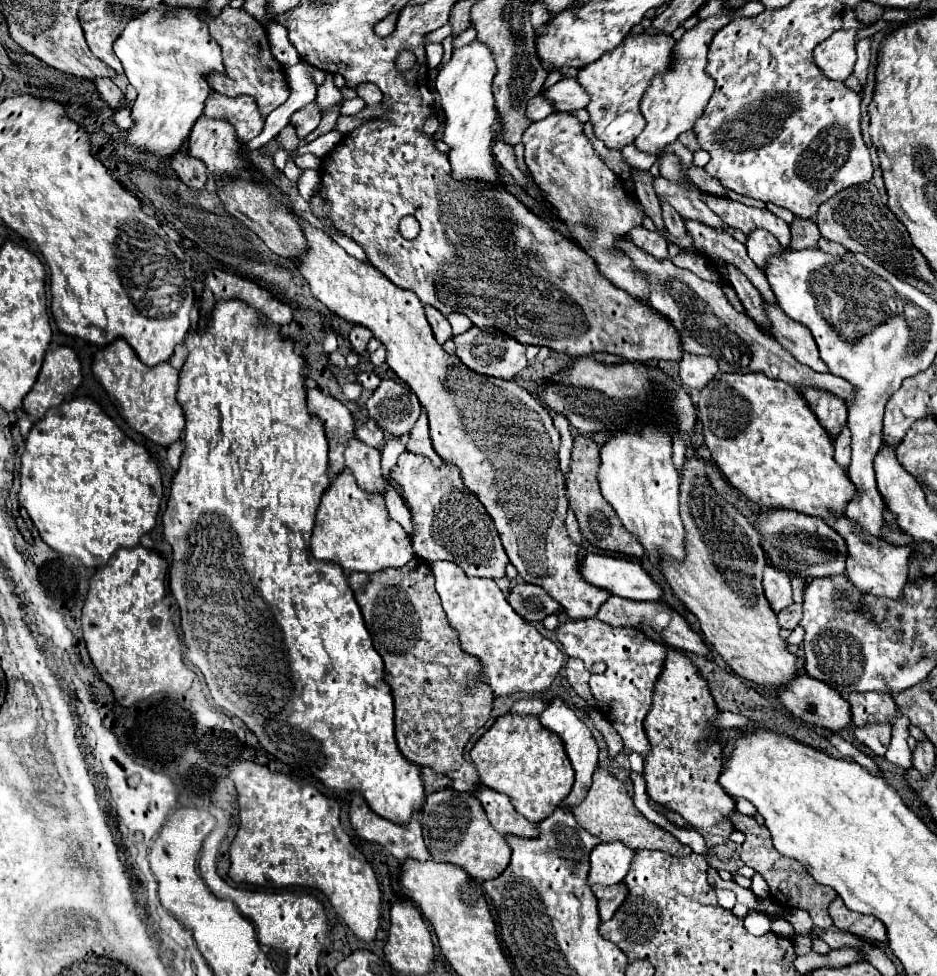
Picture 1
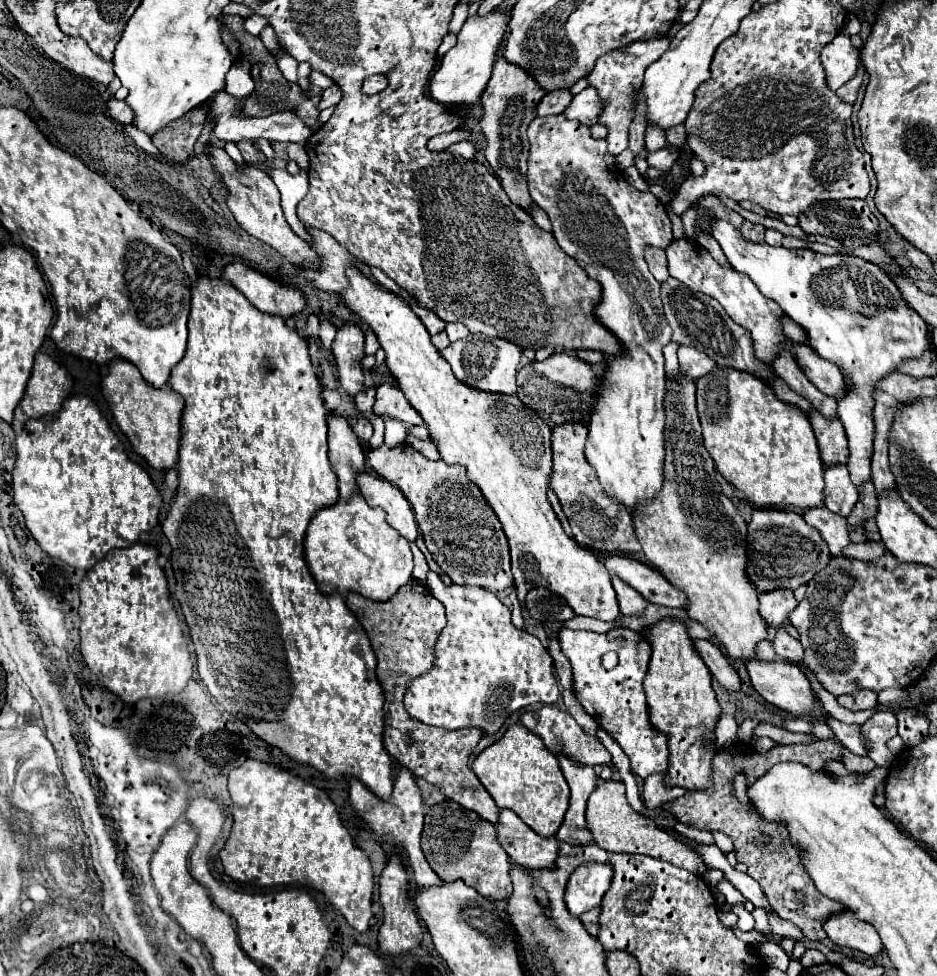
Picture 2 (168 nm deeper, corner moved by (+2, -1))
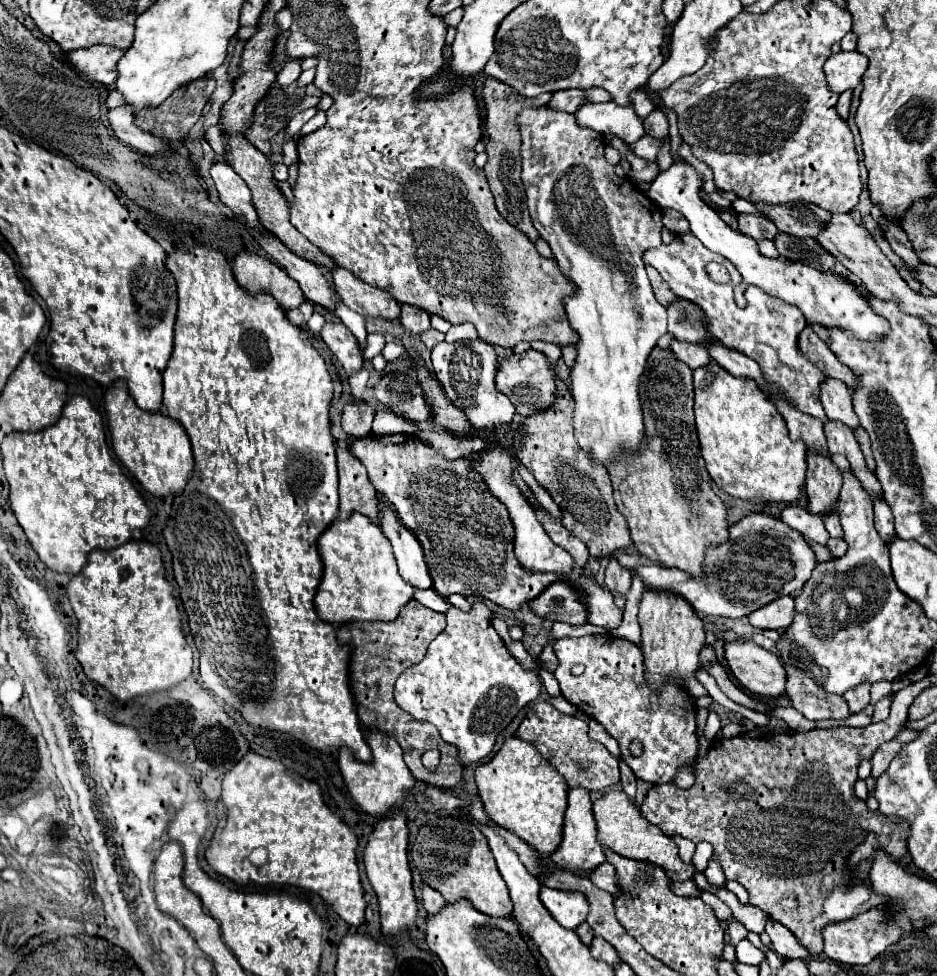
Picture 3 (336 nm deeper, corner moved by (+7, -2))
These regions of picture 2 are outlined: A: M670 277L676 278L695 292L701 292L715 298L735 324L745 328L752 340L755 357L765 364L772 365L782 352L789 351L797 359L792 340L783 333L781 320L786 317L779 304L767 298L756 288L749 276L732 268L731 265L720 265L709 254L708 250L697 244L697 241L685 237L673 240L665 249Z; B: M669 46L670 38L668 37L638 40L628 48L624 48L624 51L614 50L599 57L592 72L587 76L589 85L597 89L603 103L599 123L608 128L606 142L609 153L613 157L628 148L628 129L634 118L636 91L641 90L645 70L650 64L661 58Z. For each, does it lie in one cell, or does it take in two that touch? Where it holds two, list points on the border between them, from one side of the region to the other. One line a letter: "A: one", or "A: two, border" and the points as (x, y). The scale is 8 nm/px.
A: one
B: one

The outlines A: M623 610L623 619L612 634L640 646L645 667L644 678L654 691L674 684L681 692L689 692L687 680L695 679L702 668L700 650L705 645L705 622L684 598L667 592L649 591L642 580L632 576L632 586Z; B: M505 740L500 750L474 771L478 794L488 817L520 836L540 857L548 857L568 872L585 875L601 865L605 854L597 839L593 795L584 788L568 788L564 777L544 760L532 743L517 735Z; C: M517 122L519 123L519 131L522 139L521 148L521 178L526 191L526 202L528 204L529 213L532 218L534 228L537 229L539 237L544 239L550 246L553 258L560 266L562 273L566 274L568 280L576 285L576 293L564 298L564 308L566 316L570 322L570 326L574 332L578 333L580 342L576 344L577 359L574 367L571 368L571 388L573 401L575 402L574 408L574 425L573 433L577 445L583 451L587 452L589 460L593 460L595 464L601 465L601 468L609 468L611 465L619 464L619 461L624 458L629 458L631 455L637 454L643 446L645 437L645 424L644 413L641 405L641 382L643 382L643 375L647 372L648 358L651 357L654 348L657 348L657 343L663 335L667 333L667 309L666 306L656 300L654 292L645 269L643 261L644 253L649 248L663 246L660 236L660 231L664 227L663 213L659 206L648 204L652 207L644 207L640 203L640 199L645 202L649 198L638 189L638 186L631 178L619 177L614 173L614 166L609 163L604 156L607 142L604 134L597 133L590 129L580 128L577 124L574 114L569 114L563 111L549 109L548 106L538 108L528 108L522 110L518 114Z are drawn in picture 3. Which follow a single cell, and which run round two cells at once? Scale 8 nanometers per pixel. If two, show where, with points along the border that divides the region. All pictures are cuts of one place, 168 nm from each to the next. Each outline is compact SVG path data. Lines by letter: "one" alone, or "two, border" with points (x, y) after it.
A: two, border (644, 587), (636, 618), (640, 629), (640, 646)
B: two, border (568, 788), (566, 808), (560, 830), (560, 841), (548, 856)
C: one

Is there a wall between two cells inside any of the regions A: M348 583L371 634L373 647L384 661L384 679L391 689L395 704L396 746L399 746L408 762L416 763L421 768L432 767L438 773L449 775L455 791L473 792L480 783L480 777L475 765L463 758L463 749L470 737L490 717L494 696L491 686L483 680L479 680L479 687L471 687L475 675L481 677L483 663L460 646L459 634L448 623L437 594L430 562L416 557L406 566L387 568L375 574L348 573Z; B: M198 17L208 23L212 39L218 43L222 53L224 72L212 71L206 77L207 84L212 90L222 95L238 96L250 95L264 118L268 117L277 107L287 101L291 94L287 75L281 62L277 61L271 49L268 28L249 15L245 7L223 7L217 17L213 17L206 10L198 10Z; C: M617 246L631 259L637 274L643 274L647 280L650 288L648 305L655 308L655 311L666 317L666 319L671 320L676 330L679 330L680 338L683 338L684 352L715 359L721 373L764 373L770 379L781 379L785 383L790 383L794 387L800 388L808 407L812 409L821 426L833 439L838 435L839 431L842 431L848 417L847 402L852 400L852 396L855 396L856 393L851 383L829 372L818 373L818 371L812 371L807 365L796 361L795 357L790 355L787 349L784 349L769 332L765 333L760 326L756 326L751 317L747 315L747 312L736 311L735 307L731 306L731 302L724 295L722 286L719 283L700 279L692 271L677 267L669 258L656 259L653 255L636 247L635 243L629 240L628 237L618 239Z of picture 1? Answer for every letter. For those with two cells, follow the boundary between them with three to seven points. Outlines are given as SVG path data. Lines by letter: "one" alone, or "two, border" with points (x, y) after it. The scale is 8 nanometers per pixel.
A: one
B: one
C: two, border (800, 388), (804, 385), (816, 386), (829, 390), (846, 402)

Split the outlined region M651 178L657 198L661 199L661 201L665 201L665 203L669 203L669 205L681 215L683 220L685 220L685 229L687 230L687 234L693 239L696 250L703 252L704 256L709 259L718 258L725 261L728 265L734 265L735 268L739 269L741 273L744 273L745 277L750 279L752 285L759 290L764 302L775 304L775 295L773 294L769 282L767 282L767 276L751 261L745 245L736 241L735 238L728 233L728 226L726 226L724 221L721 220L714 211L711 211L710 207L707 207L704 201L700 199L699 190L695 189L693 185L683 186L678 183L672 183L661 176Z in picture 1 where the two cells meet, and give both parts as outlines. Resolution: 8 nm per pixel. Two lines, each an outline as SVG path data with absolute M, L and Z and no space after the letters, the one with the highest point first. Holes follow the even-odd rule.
M651 177L657 198L669 203L683 220L703 223L703 226L728 232L728 226L700 199L699 190L693 185L683 186L663 177Z
M685 220L684 223L696 250L703 252L709 259L718 258L728 265L734 265L759 290L764 302L775 304L775 295L767 282L767 276L751 261L743 243L736 241L728 232L703 226L703 223L692 220Z

